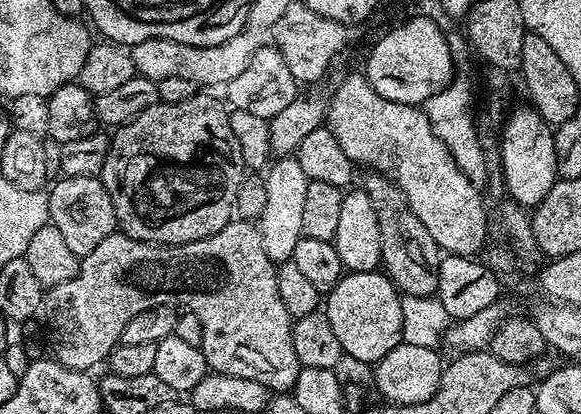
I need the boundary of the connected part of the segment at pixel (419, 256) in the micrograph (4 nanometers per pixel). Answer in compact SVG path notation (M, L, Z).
M371 172L368 175L368 178L361 182L361 186L367 191L373 208L377 212L377 220L381 228L382 269L391 279L391 283L395 285L400 295L408 298L430 298L438 295L439 259L441 257L439 245L433 240L433 236L429 236L429 228L425 228L425 224L421 224L421 220L413 212L413 208L409 208L401 188L397 188L393 182L378 172Z

